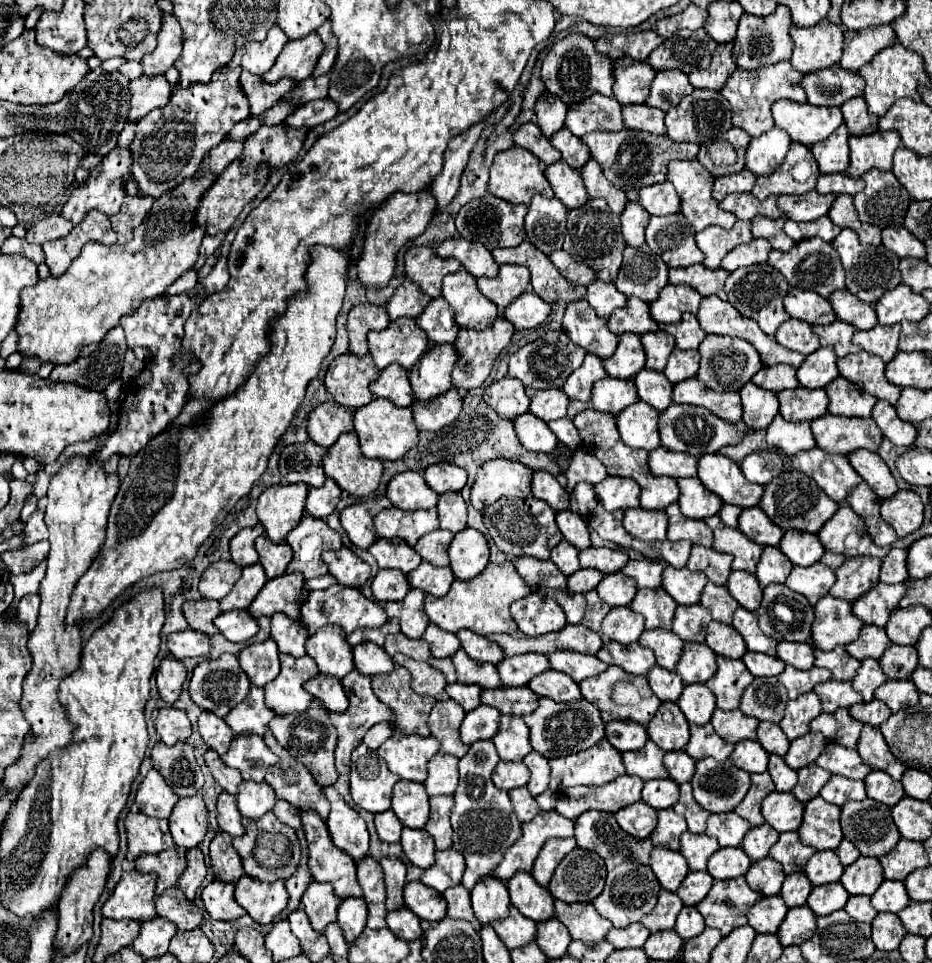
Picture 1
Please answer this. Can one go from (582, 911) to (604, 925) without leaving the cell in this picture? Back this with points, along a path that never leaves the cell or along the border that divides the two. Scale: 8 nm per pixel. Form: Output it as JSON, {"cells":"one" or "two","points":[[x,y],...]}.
{"cells":"one","points":[[593,920]]}

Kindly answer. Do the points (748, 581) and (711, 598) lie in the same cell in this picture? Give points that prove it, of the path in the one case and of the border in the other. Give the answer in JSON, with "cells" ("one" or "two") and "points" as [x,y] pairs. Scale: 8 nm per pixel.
{"cells":"two","points":[[726,585],[726,587],[729,589],[729,592],[731,593],[731,596],[733,596],[733,598],[737,600],[737,602],[740,604],[740,607]]}

